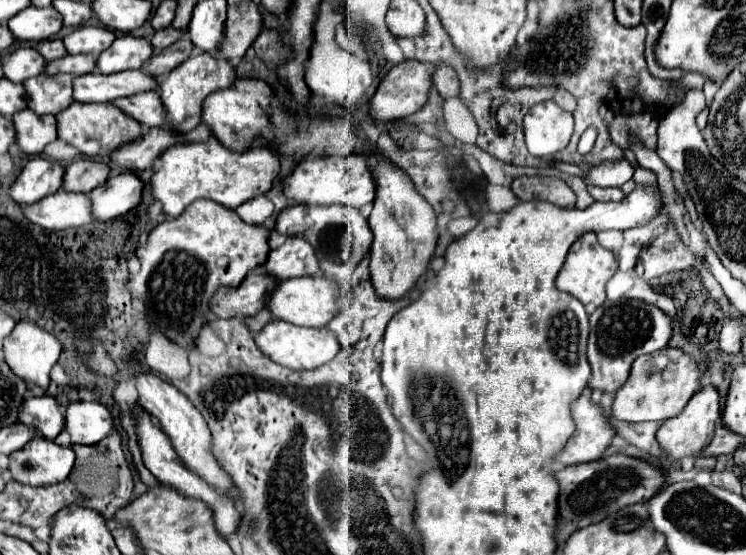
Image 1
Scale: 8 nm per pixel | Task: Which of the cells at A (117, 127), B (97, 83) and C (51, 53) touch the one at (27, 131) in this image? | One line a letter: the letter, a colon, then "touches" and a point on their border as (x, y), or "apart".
A: touches (56, 127)
B: apart
C: apart

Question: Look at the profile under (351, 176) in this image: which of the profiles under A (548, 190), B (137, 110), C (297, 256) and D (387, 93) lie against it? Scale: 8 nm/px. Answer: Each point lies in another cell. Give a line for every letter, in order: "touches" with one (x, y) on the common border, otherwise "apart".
A: apart
B: apart
C: apart
D: apart

